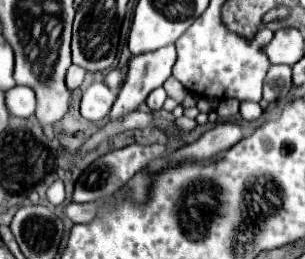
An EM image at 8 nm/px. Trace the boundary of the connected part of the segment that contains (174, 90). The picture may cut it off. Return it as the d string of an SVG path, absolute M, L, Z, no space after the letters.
M170 77L170 79L164 83L164 89L166 89L168 97L172 97L176 103L182 103L184 97L186 97L186 89L184 89L174 77Z

